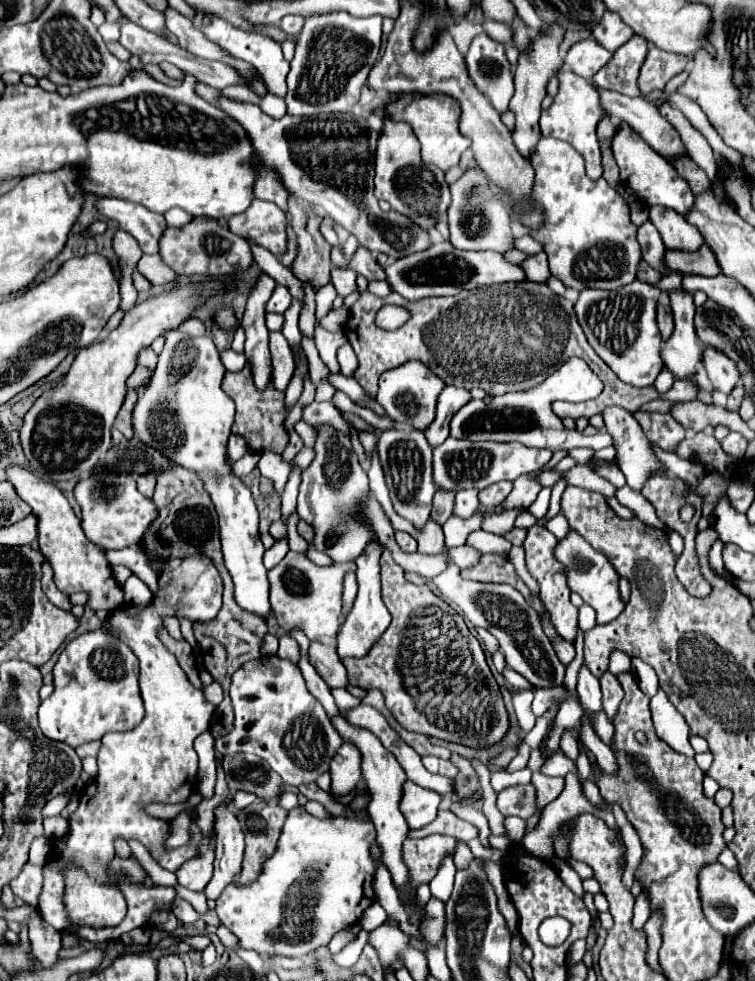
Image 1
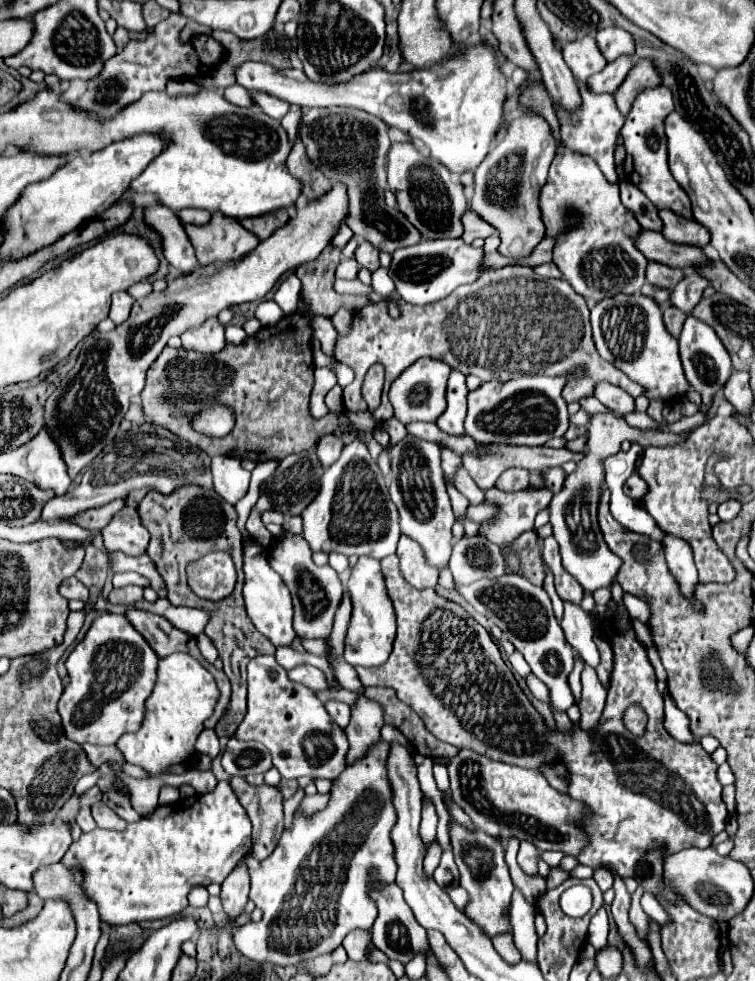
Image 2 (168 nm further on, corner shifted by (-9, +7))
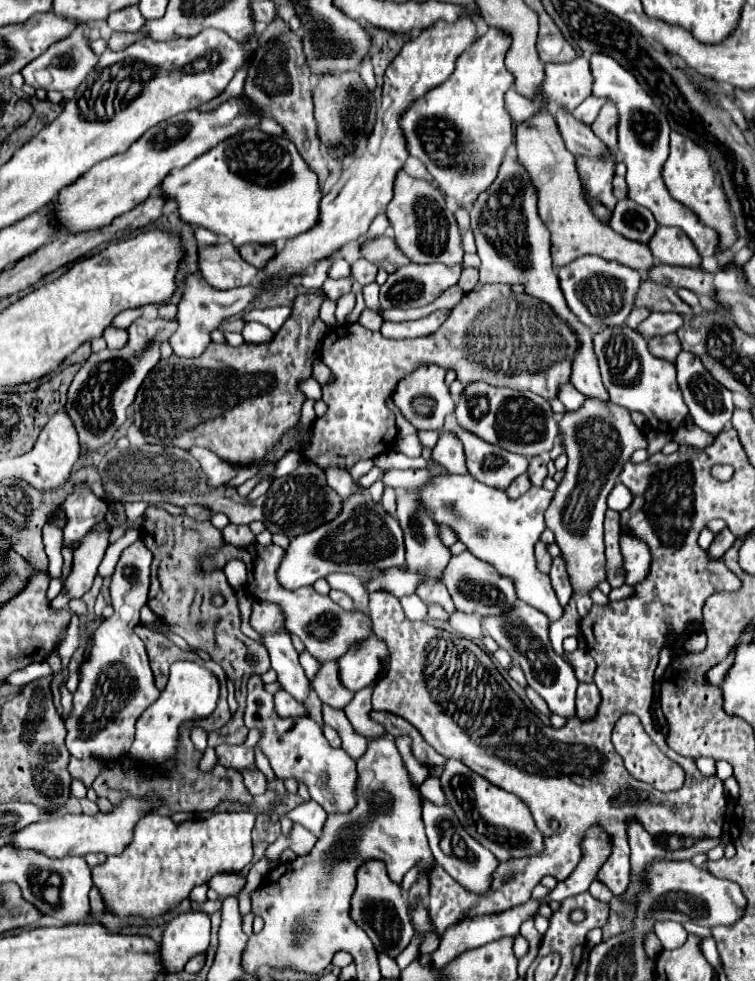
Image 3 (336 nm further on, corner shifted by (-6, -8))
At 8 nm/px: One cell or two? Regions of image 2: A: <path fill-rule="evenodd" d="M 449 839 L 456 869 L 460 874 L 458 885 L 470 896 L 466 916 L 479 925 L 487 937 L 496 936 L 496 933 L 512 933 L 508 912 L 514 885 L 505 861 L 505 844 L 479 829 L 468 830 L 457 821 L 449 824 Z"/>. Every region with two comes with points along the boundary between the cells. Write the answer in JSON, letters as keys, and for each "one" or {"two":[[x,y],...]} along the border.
{"A":"one"}

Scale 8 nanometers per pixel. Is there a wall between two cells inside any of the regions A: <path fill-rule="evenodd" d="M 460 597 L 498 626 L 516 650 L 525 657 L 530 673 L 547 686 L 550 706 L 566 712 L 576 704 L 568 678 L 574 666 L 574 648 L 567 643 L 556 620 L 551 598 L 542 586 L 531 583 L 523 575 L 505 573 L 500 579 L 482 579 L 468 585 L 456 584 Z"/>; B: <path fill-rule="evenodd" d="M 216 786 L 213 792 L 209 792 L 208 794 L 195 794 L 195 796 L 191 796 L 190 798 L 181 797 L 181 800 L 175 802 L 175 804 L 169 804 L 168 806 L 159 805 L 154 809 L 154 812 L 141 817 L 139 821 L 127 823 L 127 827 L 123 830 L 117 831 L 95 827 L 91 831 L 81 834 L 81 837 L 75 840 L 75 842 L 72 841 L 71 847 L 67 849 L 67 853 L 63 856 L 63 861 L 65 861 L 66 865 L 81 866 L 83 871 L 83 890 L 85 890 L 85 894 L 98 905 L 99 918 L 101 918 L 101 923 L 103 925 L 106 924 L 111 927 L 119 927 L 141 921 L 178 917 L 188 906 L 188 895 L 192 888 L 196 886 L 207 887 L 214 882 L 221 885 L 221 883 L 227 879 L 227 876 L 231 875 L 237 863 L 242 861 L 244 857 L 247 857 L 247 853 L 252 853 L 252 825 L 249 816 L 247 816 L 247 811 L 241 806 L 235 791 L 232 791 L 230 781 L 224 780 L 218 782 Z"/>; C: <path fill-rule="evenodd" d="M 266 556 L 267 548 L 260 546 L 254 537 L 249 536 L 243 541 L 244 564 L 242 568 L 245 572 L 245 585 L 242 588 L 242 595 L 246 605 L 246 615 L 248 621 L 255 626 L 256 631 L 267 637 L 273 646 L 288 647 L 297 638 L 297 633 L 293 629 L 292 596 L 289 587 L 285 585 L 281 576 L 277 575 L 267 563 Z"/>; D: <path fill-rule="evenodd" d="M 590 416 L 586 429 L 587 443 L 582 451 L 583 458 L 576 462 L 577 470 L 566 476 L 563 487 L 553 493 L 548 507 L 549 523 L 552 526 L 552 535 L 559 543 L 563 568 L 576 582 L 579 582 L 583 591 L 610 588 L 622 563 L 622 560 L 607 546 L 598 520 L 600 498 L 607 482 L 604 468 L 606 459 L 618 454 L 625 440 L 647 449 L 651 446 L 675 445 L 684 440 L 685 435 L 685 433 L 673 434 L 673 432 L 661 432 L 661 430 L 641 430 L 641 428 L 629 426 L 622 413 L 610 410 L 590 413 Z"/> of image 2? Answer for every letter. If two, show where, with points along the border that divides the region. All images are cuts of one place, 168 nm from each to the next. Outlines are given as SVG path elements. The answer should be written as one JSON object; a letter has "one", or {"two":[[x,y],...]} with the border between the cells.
{"A":"one","B":"one","C":"one","D":"one"}

